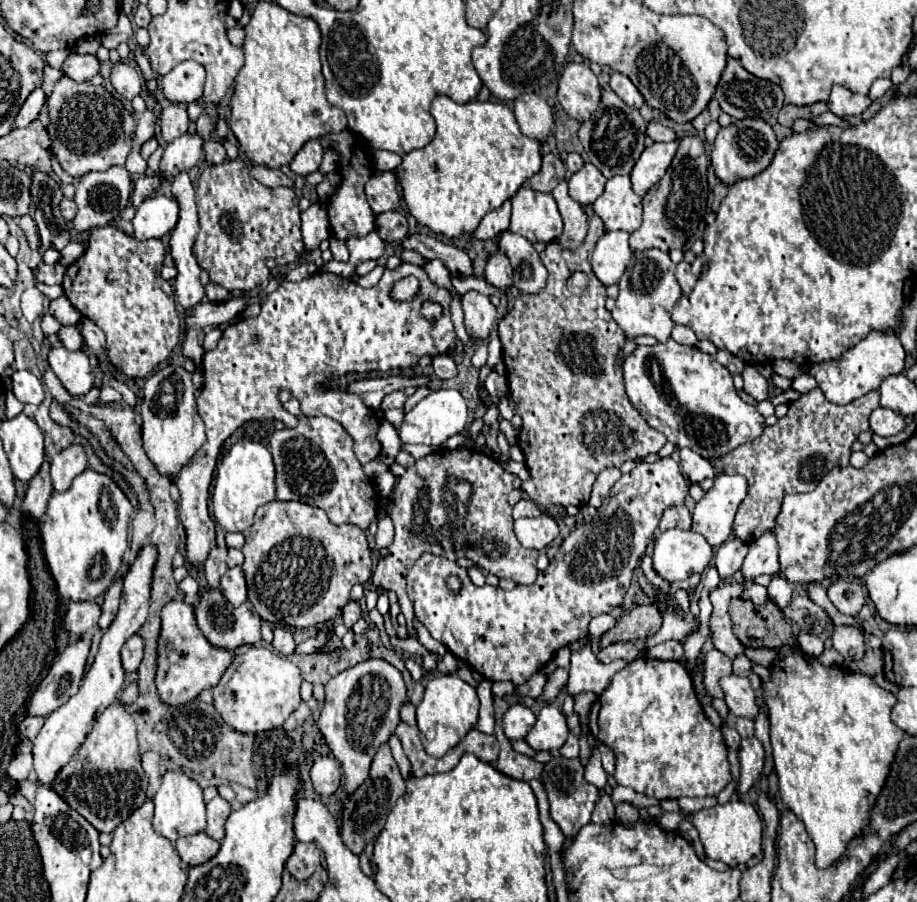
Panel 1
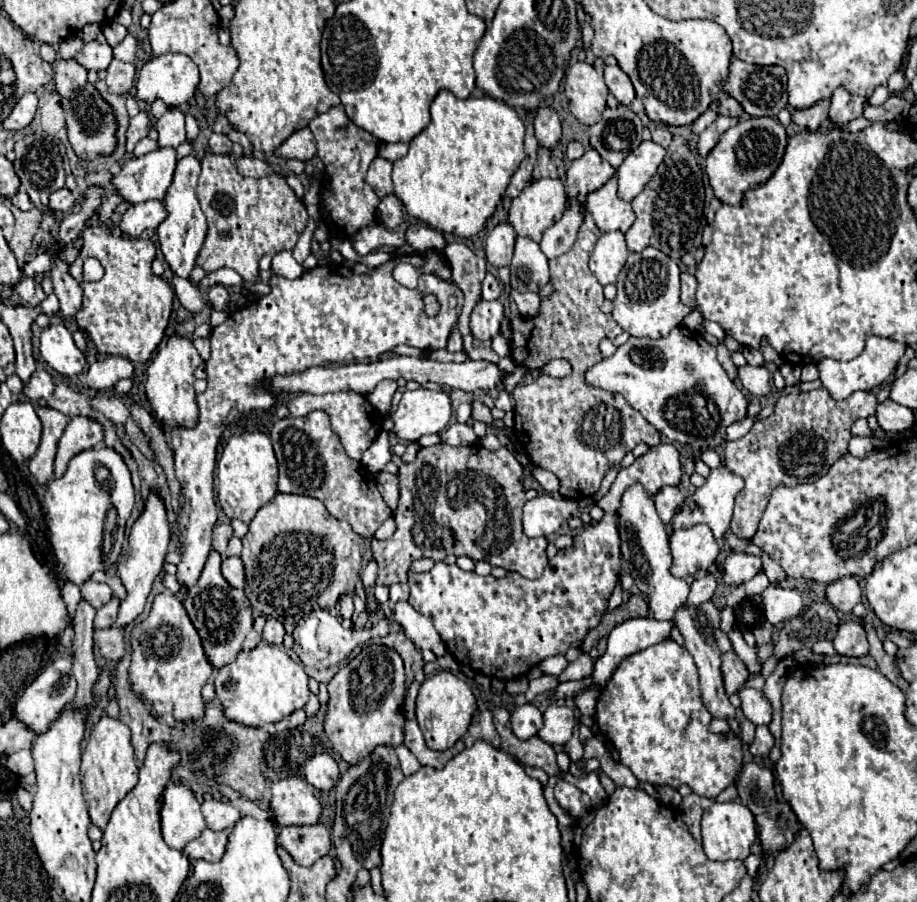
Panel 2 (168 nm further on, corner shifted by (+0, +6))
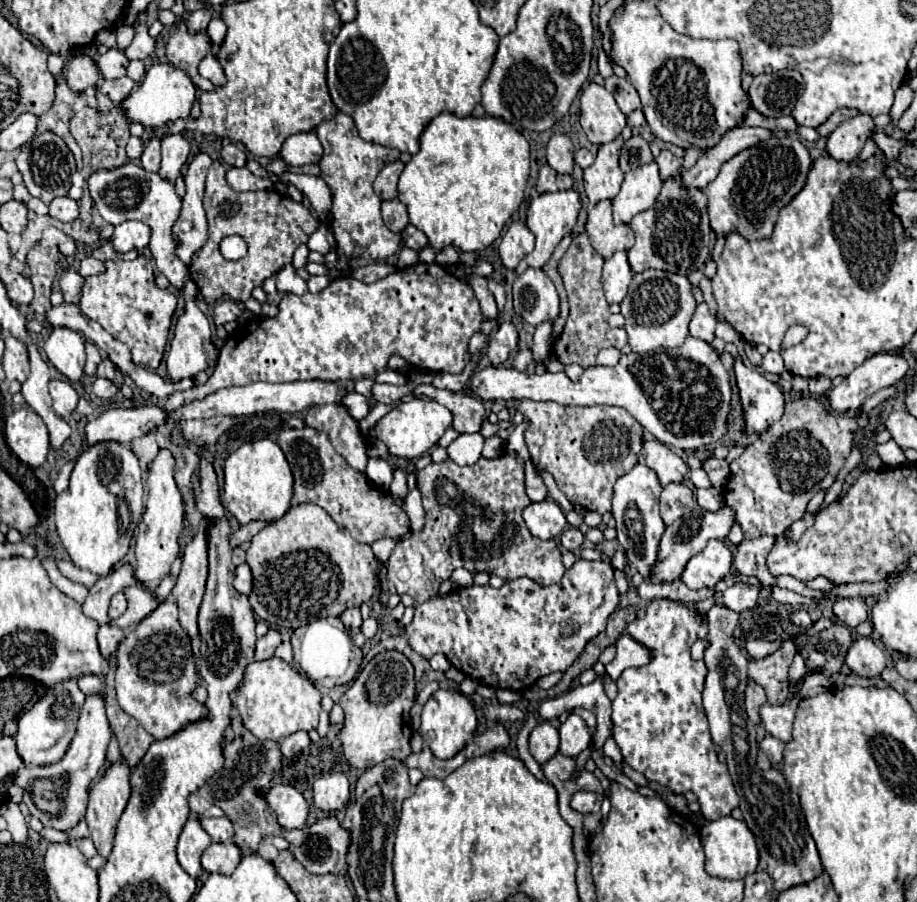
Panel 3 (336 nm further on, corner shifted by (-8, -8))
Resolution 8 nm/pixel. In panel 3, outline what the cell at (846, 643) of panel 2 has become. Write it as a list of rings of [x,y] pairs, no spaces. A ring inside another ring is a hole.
[[[856,638],[846,654],[846,666],[858,676],[878,676],[886,668],[888,660],[872,638]]]

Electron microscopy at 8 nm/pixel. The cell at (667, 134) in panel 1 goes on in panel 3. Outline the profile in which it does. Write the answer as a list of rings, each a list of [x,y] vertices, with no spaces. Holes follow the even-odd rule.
[[[662,150],[660,156],[656,158],[656,164],[658,164],[658,168],[660,168],[660,176],[662,176],[662,180],[666,180],[666,178],[678,174],[680,168],[682,168],[682,160],[676,158],[670,150]]]

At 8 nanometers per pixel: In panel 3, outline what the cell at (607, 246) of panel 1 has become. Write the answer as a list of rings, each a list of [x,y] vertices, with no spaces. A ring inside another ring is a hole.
[[[616,252],[604,262],[604,272],[602,272],[602,284],[604,284],[604,294],[608,304],[620,304],[628,292],[628,286],[632,282],[632,268],[628,264],[626,252]]]

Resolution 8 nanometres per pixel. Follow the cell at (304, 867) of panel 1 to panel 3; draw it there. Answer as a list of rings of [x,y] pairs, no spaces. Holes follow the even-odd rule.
[[[336,818],[318,820],[304,830],[290,830],[286,840],[292,844],[294,858],[312,874],[344,874],[348,870],[348,832]]]

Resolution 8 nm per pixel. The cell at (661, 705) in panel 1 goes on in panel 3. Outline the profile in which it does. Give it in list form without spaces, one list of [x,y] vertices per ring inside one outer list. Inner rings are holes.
[[[656,600],[648,606],[644,618],[636,618],[626,630],[632,638],[640,640],[652,650],[652,662],[642,668],[628,668],[618,678],[618,696],[612,702],[612,738],[622,750],[624,762],[636,772],[644,774],[646,780],[658,782],[674,794],[684,794],[692,790],[698,796],[700,810],[706,820],[716,820],[728,816],[732,808],[738,806],[738,794],[734,790],[728,766],[716,756],[714,742],[708,730],[708,720],[702,708],[702,688],[706,678],[706,666],[702,660],[694,662],[690,658],[690,646],[704,638],[708,632],[706,618],[690,608],[684,608],[672,600]]]

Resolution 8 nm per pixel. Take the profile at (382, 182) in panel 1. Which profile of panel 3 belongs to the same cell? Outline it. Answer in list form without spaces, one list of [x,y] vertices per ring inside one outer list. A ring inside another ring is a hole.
[[[400,160],[396,162],[390,162],[386,164],[378,178],[374,180],[374,192],[382,198],[382,200],[394,200],[398,196],[398,190],[396,190],[396,184],[398,184],[398,178],[404,170],[404,164]]]

